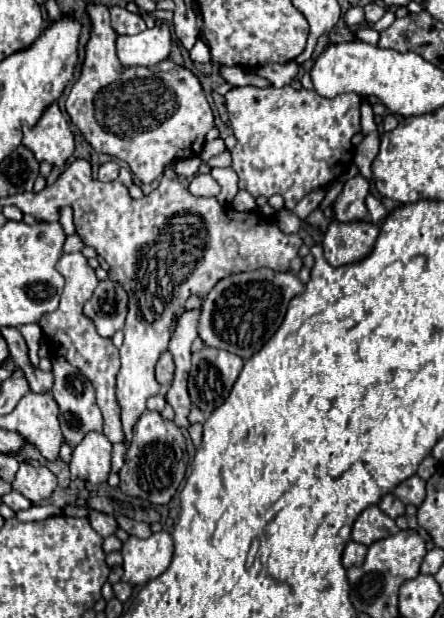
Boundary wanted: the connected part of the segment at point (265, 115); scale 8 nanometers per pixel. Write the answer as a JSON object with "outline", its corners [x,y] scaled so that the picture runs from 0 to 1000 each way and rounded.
{"outline":[[[655,139],[637,142],[529,142],[507,155],[516,178],[520,207],[529,214],[534,233],[520,243],[520,272],[538,285],[538,304],[556,307],[565,317],[615,317],[633,314],[642,320],[642,337],[660,340],[664,330],[714,304],[736,304],[759,285],[782,278],[795,256],[791,223],[813,214],[809,204],[809,172],[813,159],[804,152],[759,152],[759,159],[723,159],[709,146],[664,146]]]}

